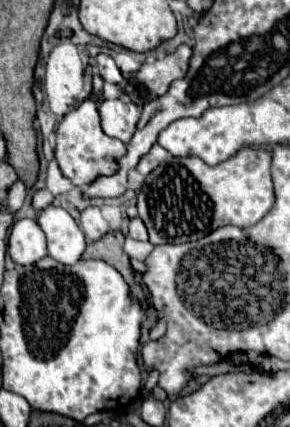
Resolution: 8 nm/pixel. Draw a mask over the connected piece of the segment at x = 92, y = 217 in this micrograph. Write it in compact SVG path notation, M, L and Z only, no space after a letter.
M88 207L88 209L82 211L80 227L82 227L84 235L88 237L88 241L96 241L96 239L104 237L110 231L108 221L102 217L102 213L100 213L98 207Z

